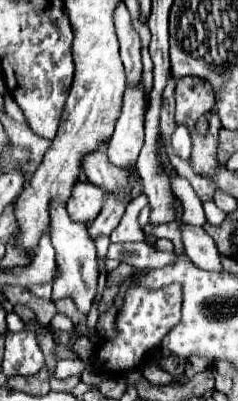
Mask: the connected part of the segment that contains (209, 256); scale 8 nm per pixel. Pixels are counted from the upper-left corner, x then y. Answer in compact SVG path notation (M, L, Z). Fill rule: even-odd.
M176 200L176 206L180 208L180 214L178 214L178 218L176 218L176 222L180 222L180 226L182 226L182 240L184 240L184 250L186 250L186 256L198 266L198 268L202 268L202 270L210 270L210 272L218 272L220 268L222 268L222 264L220 264L220 256L218 256L218 250L216 250L216 244L214 244L214 240L202 230L202 228L196 228L196 226L184 226L182 224L182 204Z

